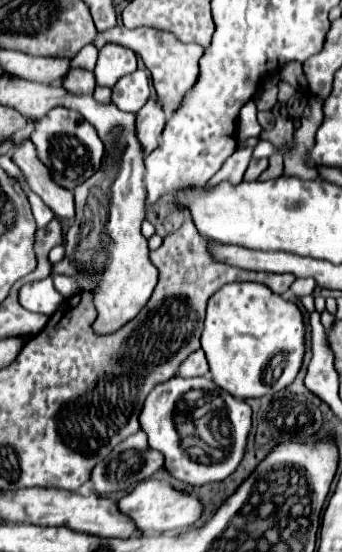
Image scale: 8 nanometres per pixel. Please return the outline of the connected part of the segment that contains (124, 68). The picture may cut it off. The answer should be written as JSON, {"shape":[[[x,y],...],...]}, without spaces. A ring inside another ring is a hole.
{"shape":[[[107,43],[103,49],[99,49],[95,79],[97,79],[97,85],[113,87],[119,81],[119,77],[129,75],[135,69],[137,69],[135,51],[117,43]]]}

